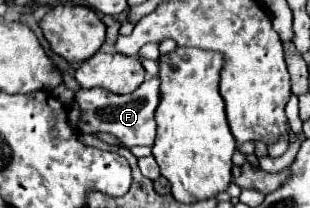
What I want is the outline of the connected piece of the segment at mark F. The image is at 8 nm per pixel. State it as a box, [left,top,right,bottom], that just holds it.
[75,77,161,149]

